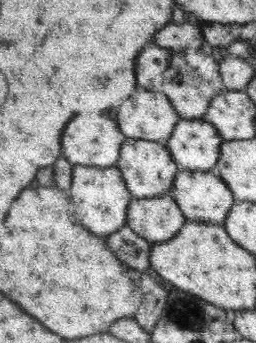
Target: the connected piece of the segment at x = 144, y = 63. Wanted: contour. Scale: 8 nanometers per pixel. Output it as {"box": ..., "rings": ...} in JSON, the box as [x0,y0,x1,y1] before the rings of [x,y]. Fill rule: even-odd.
{"box":[137,45,171,90],"rings":[[[158,45],[145,47],[137,57],[137,85],[145,90],[155,89],[161,81],[159,75],[170,64],[171,49],[161,49]]]}

